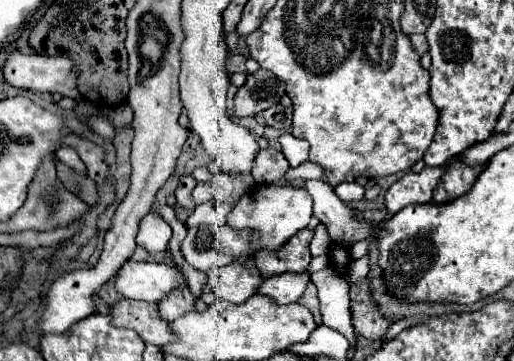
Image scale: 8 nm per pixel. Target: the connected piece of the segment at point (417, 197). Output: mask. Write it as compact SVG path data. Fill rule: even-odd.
M446 165L424 167L420 173L408 171L386 193L384 205L386 205L388 213L394 215L396 211L400 211L402 207L406 207L410 203L414 203L414 205L430 203L432 201L432 193L438 187L440 177L442 177L444 171L446 171Z

